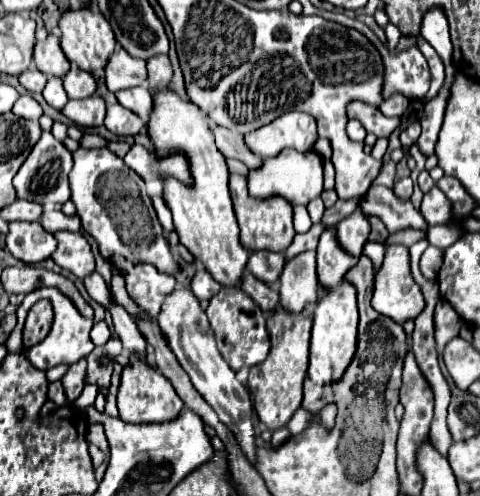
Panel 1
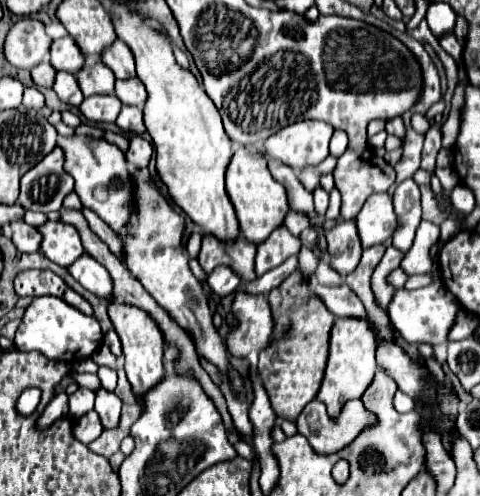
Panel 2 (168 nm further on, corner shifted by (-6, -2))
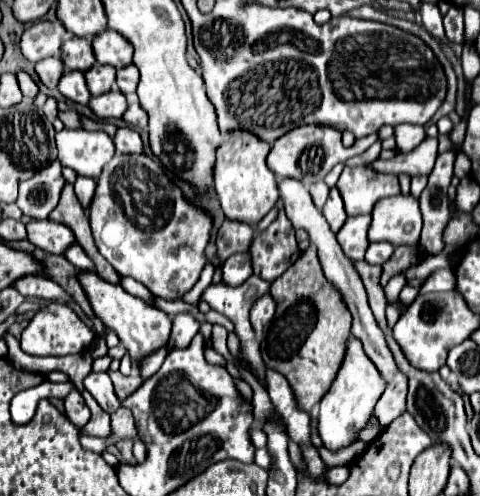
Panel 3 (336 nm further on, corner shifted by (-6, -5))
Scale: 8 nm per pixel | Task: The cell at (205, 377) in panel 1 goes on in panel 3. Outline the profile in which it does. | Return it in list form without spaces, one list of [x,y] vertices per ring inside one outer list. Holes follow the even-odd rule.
[[[118,154],[104,168],[96,194],[90,206],[90,226],[100,254],[116,268],[120,276],[130,276],[142,282],[154,296],[164,300],[182,300],[186,292],[198,282],[206,262],[206,246],[210,240],[212,220],[198,208],[190,206],[180,188],[170,182],[160,162],[146,154]]]

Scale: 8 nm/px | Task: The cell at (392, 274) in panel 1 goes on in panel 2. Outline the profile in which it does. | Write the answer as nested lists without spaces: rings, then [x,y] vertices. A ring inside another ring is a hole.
[[[430,283],[416,291],[398,289],[394,293],[390,307],[388,307],[388,315],[390,315],[390,321],[394,323],[394,327],[400,331],[400,335],[408,343],[412,343],[412,345],[420,345],[420,343],[440,345],[440,343],[448,341],[448,333],[450,333],[460,309],[462,307],[460,307],[458,299],[442,283]]]

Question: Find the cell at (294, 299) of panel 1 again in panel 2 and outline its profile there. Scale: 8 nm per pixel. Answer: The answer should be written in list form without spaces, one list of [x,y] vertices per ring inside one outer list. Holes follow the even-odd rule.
[[[302,247],[300,253],[298,253],[298,265],[300,265],[300,271],[304,273],[304,277],[312,277],[316,265],[318,265],[318,259],[314,255],[314,251],[310,247]]]

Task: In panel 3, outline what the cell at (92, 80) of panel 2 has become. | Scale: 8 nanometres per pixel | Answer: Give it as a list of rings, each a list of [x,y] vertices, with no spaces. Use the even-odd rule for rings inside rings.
[[[94,64],[90,70],[84,72],[86,76],[86,84],[92,96],[100,96],[112,90],[114,78],[116,78],[116,70],[112,66],[102,66],[102,64]]]

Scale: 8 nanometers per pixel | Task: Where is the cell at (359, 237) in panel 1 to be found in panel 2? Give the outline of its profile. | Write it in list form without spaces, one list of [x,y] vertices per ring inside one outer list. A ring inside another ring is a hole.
[[[388,193],[370,195],[362,211],[358,213],[356,223],[362,247],[372,247],[390,239],[394,235],[394,229],[398,227],[392,197]]]

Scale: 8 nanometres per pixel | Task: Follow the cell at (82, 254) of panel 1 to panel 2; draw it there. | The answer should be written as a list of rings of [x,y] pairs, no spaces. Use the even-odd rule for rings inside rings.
[[[48,221],[36,229],[42,235],[40,251],[44,251],[50,261],[62,267],[70,267],[70,263],[74,263],[74,259],[84,253],[84,247],[78,239],[78,231],[74,231],[74,227],[70,227],[68,223]]]

